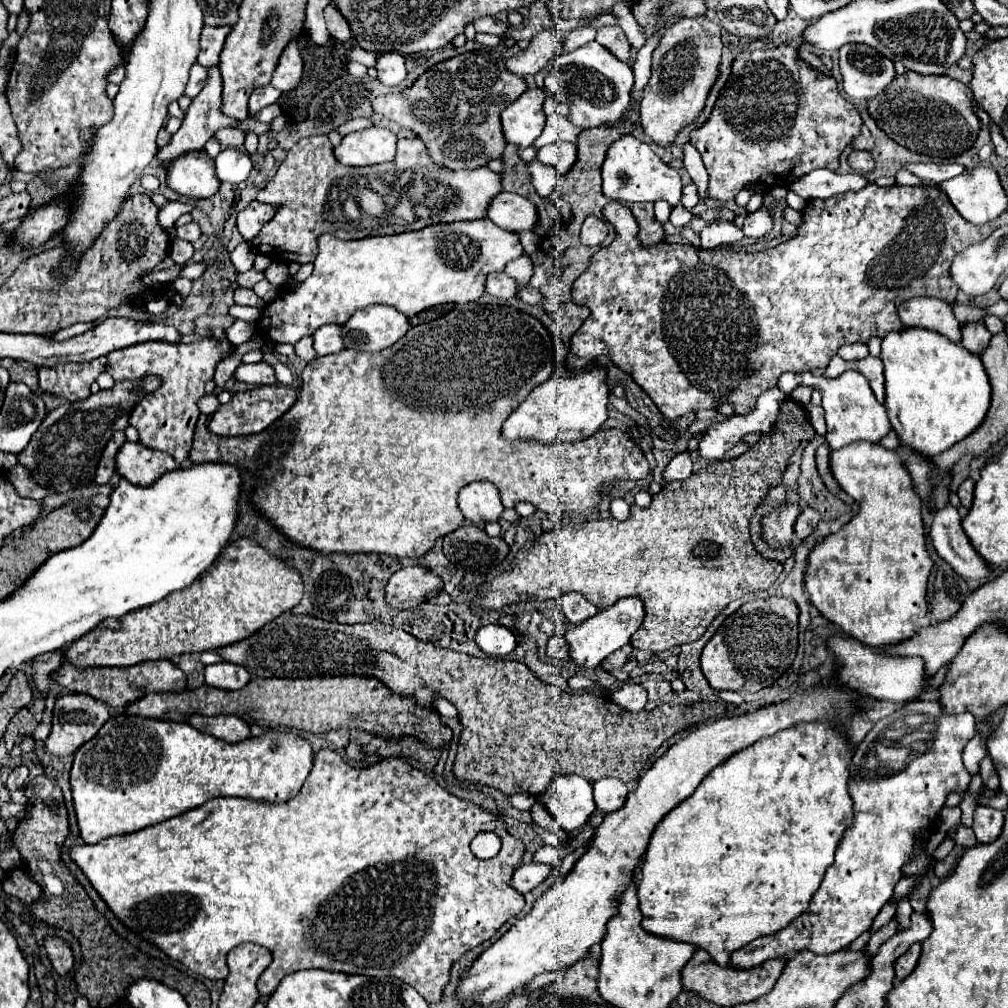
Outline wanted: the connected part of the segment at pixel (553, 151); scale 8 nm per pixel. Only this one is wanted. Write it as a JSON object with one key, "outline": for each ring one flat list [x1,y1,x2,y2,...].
{"outline":[[554,142,538,150,538,160,550,164,558,170,558,176,564,176,576,162,576,142]]}

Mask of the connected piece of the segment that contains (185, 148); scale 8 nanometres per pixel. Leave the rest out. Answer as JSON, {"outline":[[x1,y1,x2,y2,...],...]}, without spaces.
{"outline":[[212,66,212,68,210,68,210,76,208,76,208,80,206,80,206,86,204,86,204,90,192,100,192,104,190,104,190,108,188,108,188,112,186,112,186,118,184,118,180,130,178,130,176,134,172,134,172,140,170,140,164,148,158,150,158,154,156,154,158,164,164,168,164,164,174,162,178,156,182,156,182,154,186,154,186,152,202,150,204,144,206,144,206,140,208,140,212,134,216,134,222,126,236,127,239,121,237,121,236,118,228,118,228,116,220,114,220,106,222,106,222,78,220,78,218,66]]}

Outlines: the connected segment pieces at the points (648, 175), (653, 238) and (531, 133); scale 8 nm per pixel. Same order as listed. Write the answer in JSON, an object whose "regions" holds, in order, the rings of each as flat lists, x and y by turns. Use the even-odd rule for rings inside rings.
{"regions":[[[624,136,616,140,606,154,606,160,602,164,602,194,608,200,616,202,658,202,664,200,672,208,680,204,682,198,682,180,678,172,664,164,646,142,636,140,634,136]],[[640,204,636,208,632,208,634,216,636,216,636,222,638,222,638,240,642,246,652,246,652,244,658,244,664,236,664,230,662,226,654,220,654,214,652,214,652,204,650,208]],[[528,88,516,102,512,102,502,112,506,142,526,148,542,134,546,124,546,114,542,108,544,98,546,92,542,88]]]}

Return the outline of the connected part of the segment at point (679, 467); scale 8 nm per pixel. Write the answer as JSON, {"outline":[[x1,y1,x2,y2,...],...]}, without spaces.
{"outline":[[688,451,679,453,666,466,666,482,673,482,676,480,685,480,692,474,692,460]]}

